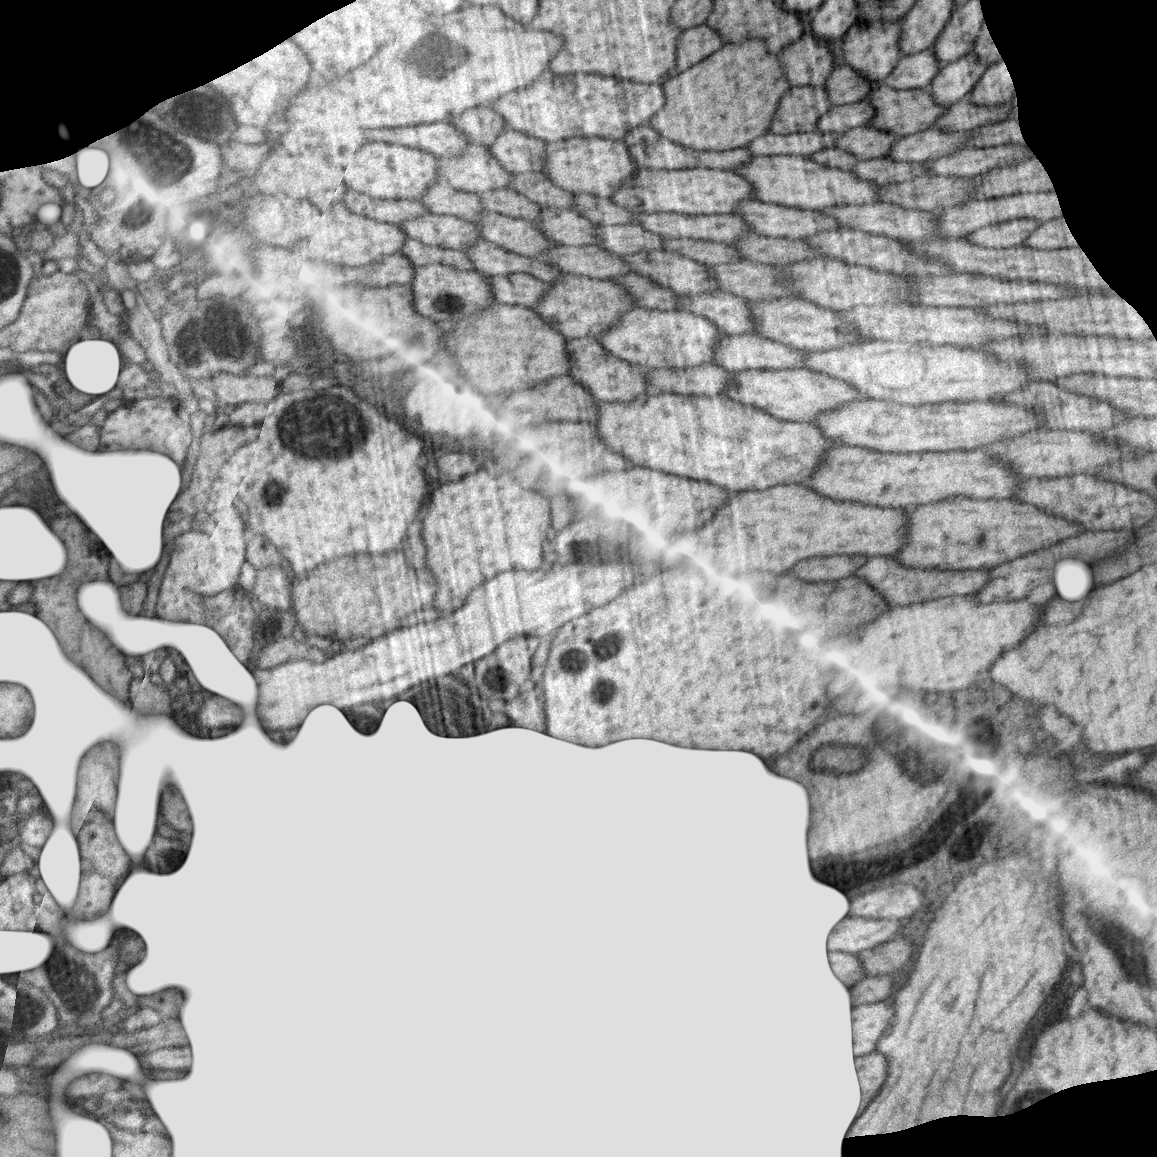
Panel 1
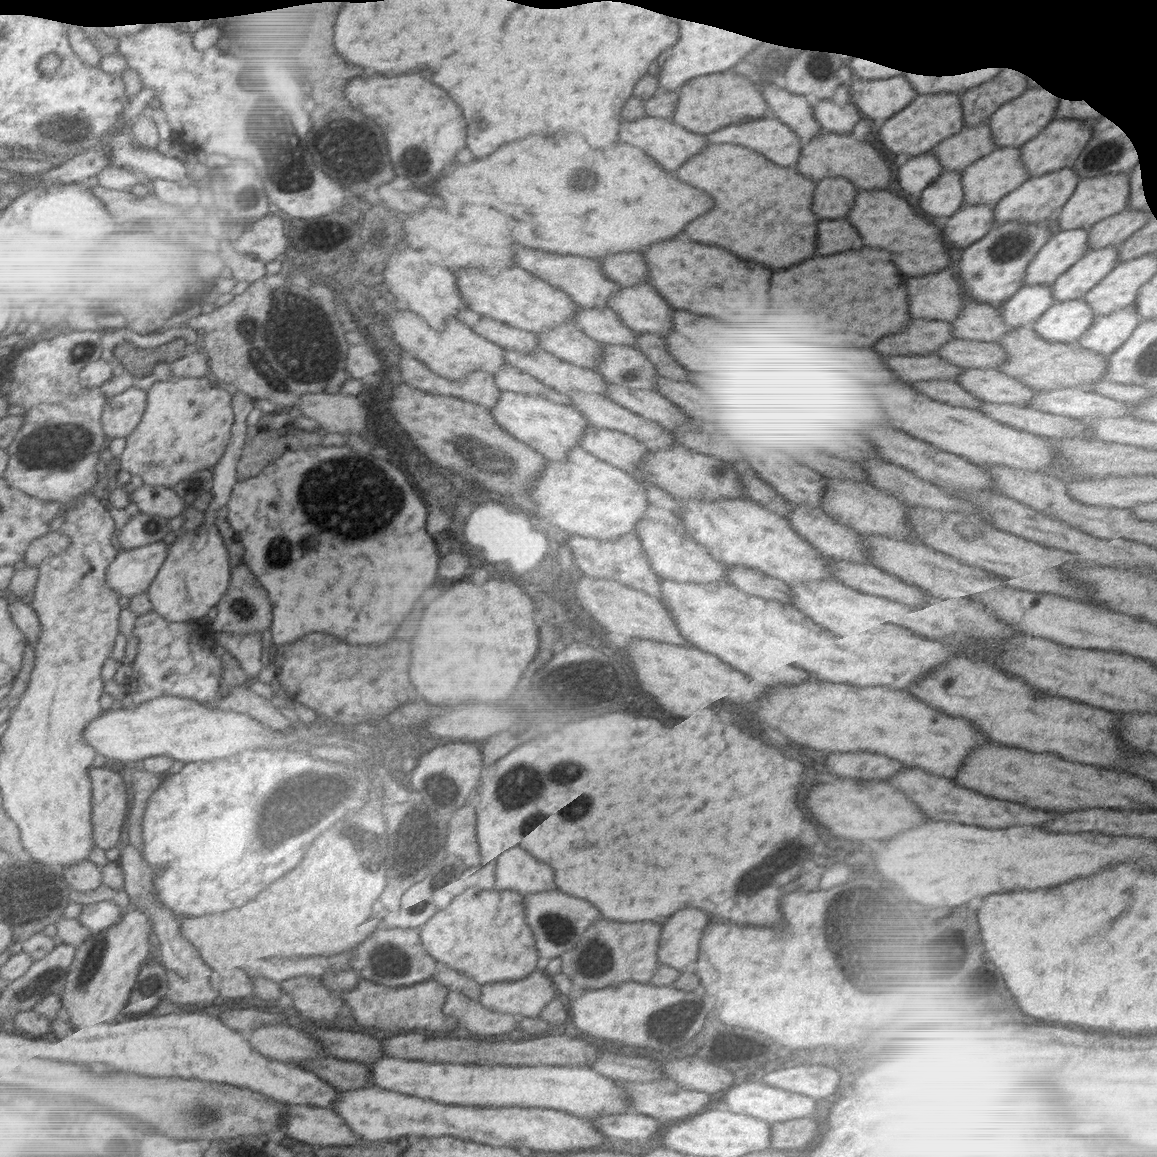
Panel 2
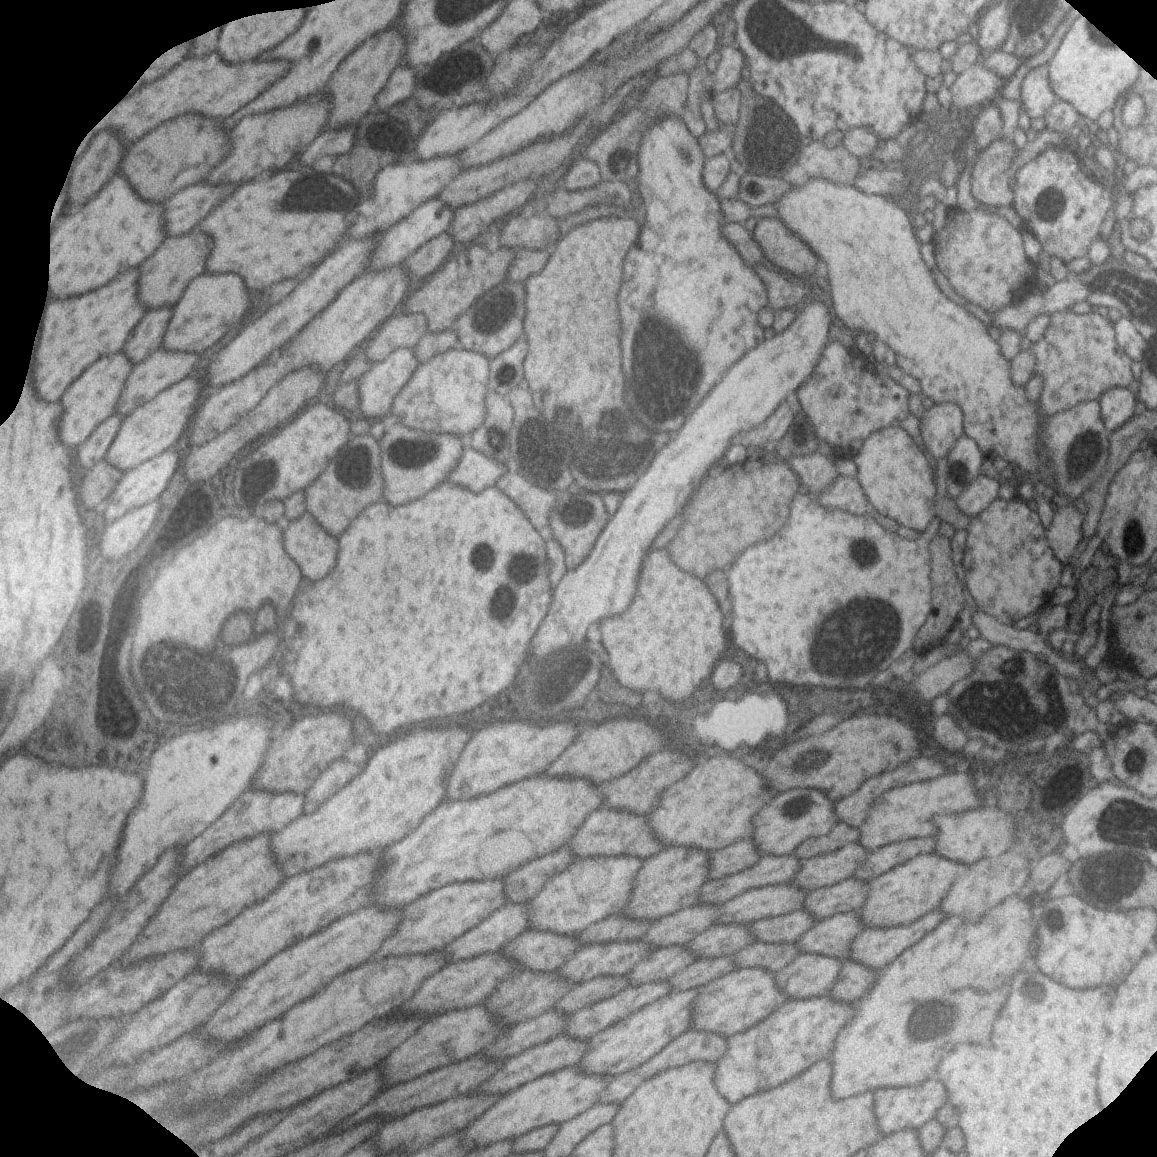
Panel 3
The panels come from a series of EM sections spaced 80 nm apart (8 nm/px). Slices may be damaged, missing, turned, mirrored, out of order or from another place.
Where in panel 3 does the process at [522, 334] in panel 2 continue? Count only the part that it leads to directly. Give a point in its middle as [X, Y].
[884, 859]

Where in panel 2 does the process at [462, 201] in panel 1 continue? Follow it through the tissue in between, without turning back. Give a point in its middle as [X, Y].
[566, 341]

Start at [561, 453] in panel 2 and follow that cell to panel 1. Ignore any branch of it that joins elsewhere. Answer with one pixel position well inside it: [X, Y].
[441, 293]

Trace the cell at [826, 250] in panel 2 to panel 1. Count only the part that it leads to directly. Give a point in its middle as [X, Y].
[697, 43]

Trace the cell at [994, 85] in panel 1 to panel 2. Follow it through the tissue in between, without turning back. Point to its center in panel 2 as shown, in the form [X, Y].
[1108, 333]

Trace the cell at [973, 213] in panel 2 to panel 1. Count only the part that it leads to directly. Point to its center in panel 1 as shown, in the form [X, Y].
[839, 10]

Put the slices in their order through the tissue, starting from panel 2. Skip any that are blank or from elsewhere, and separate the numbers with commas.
2, 3, 1

